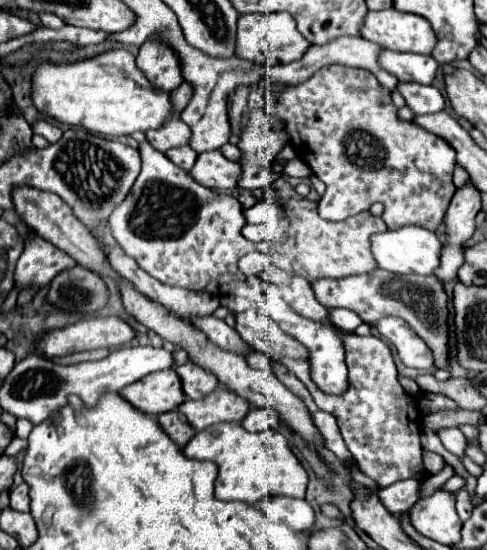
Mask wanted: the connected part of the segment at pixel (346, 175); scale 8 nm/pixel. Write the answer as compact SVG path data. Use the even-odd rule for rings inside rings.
M332 64L318 70L310 80L298 86L288 86L268 102L274 106L276 116L286 124L298 158L308 162L312 172L326 184L326 192L318 202L318 212L324 220L346 220L368 210L374 202L382 202L382 220L388 224L388 230L398 230L408 224L436 230L444 224L446 208L456 190L452 184L456 152L440 136L420 128L414 122L398 120L398 108L392 104L390 92L380 86L372 72L366 72L364 68Z

